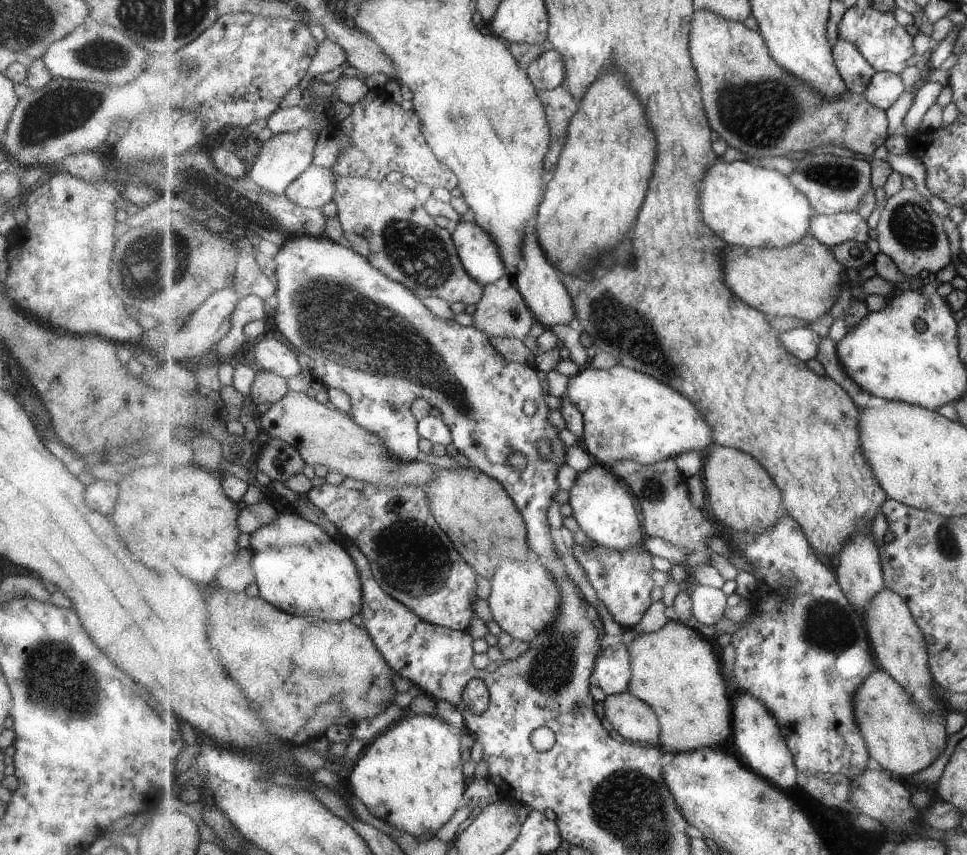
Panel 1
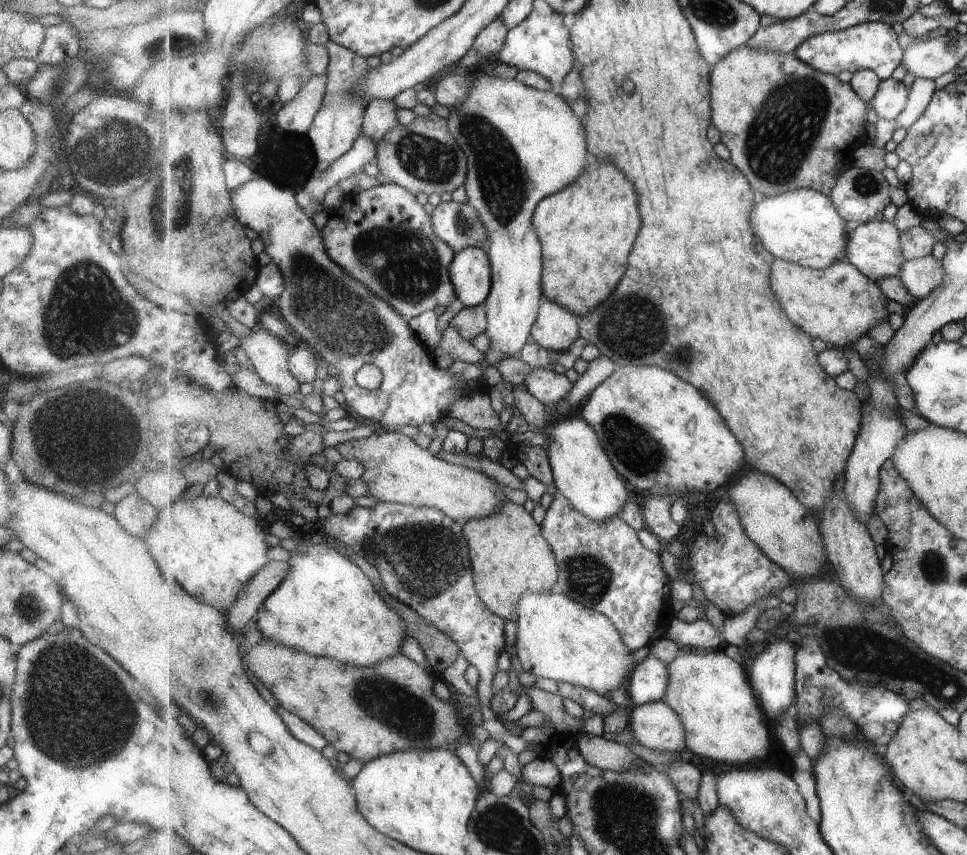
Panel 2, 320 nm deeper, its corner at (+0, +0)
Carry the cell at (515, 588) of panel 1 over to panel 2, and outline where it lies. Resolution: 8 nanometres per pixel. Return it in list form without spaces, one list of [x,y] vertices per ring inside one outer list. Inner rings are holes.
[[[558,590],[551,593],[527,591],[518,605],[515,649],[522,668],[537,677],[596,692],[601,696],[628,686],[634,671],[633,651],[620,630],[603,613],[574,601]]]

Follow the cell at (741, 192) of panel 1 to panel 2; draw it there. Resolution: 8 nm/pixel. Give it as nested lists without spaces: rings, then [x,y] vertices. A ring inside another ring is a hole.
[[[799,189],[767,197],[752,210],[752,225],[765,248],[777,259],[821,271],[848,257],[852,225],[838,211],[832,198],[815,189]]]

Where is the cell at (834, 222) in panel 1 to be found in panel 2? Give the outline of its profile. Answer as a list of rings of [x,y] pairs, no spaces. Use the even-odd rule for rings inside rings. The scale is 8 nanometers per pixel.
[[[875,220],[863,224],[852,224],[848,246],[847,261],[859,268],[873,281],[881,281],[889,277],[899,277],[907,260],[902,247],[901,230],[892,222]]]

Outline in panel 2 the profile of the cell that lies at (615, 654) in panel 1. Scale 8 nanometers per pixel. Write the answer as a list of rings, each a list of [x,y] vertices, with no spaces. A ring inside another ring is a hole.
[[[652,654],[636,664],[627,686],[631,705],[665,701],[671,672],[668,664]]]

